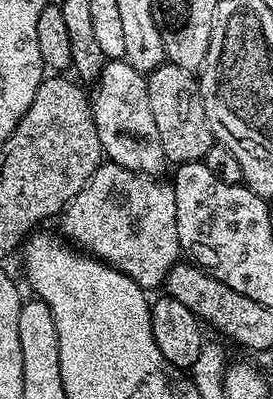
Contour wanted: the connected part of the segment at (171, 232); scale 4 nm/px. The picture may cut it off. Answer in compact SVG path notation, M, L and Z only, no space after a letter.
M98 163L93 177L86 182L83 190L79 190L79 194L75 194L75 198L61 213L60 235L74 249L127 274L140 288L160 289L164 285L165 276L182 255L179 226L175 218L175 190L172 183L160 184L161 182L160 179L151 176L140 176L137 172L127 170L118 164Z

